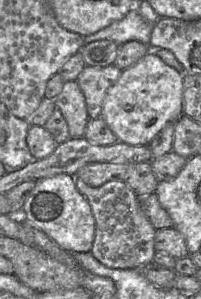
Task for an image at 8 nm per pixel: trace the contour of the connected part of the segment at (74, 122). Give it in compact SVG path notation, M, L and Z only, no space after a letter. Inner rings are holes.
M76 81L64 82L61 93L54 101L67 122L70 138L83 137L90 117L84 94L78 83Z

